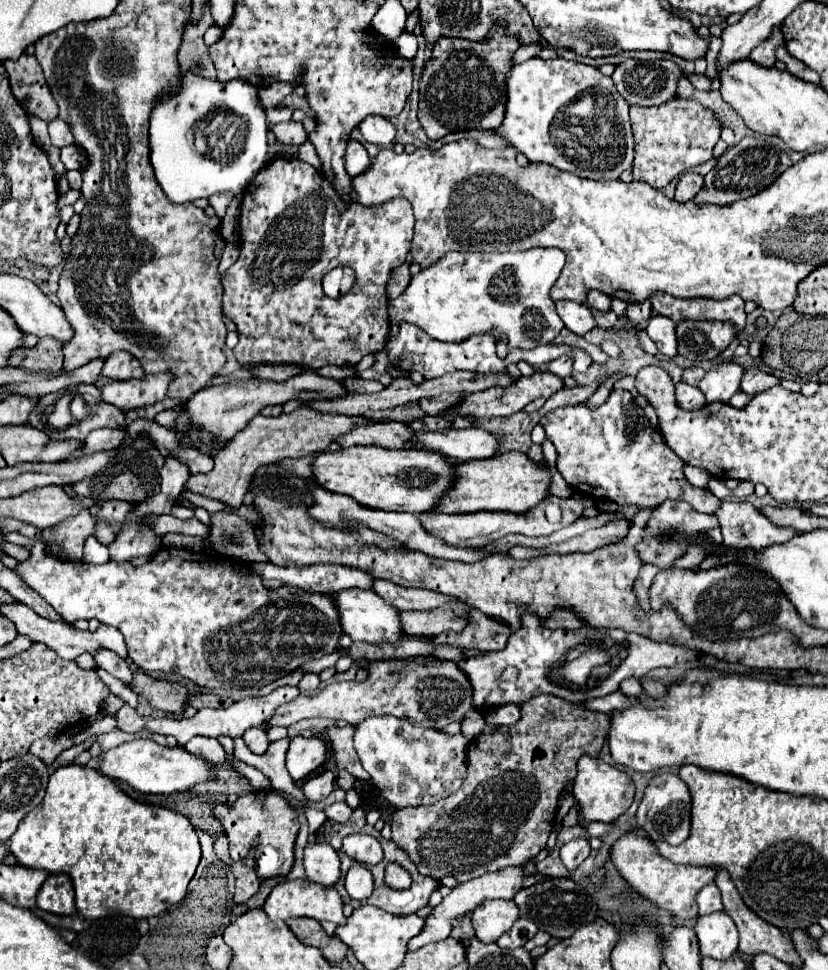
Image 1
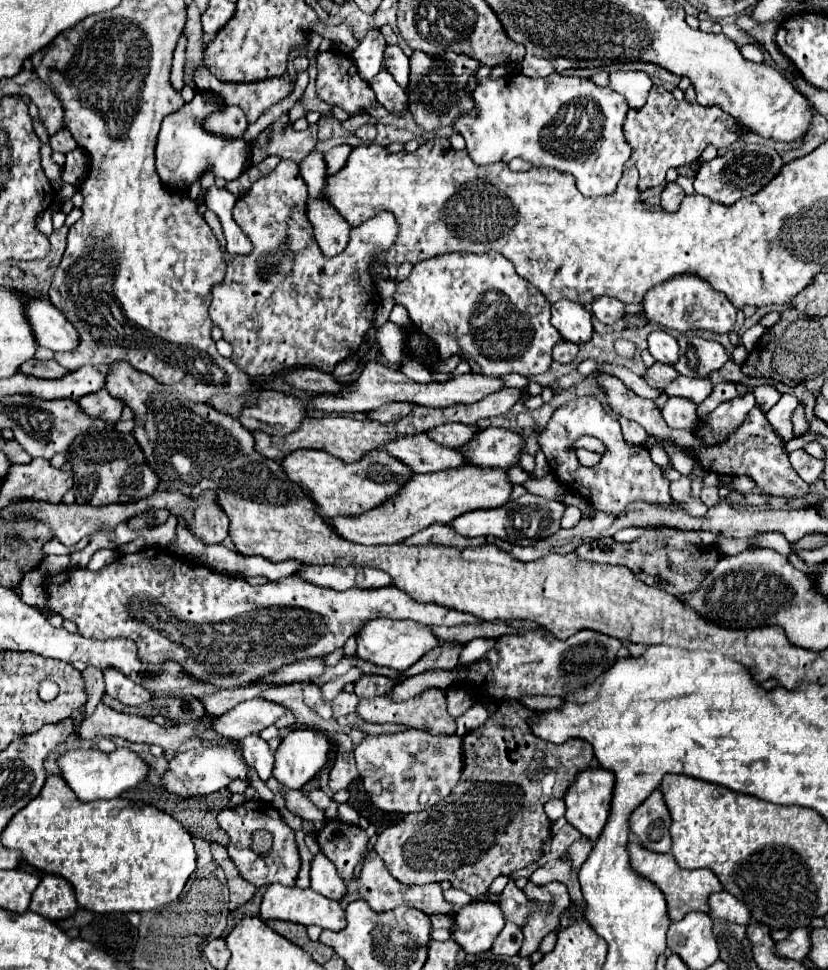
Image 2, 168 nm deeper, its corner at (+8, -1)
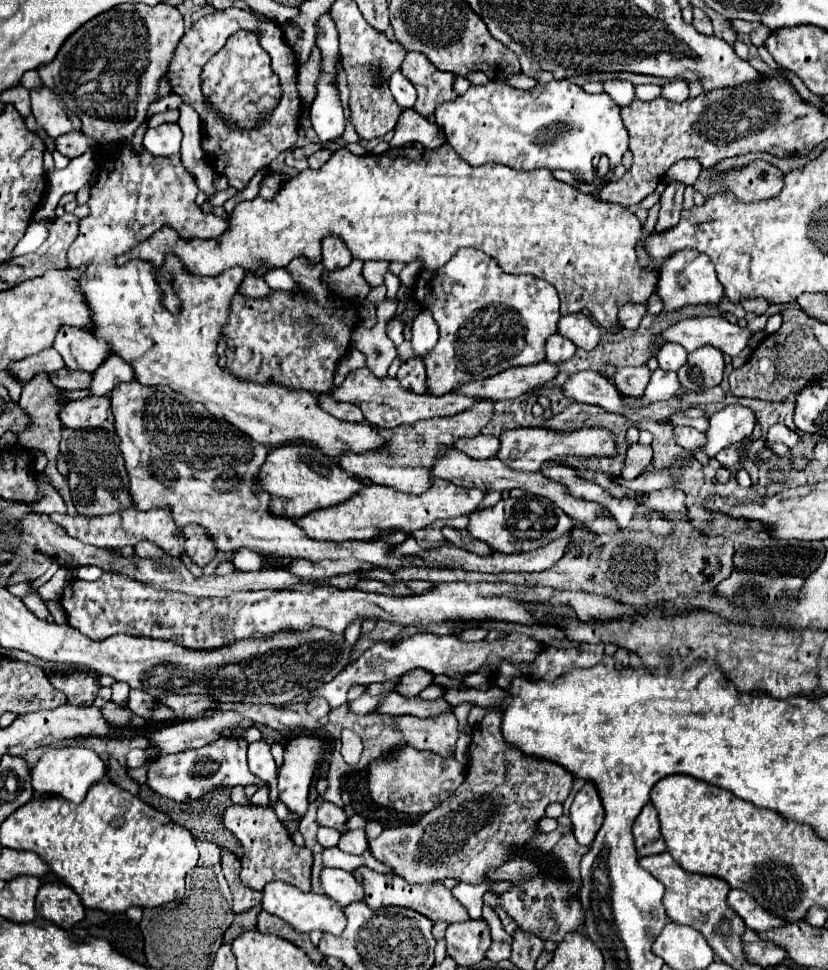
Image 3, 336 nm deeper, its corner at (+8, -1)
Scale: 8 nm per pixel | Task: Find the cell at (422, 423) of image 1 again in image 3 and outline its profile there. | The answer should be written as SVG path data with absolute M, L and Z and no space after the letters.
M475 436L475 438L457 438L455 448L473 456L473 458L491 458L497 454L499 438L495 436Z

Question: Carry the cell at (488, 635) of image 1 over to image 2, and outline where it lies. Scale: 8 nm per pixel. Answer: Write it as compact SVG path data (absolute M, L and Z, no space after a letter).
M445 642L439 648L435 648L433 652L425 654L417 664L407 668L403 672L403 676L411 678L411 676L427 672L427 670L453 670L457 666L459 652L461 652L461 644L459 642Z

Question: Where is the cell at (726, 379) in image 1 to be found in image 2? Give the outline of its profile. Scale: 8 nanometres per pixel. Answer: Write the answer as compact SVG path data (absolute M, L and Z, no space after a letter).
M679 376L673 382L669 382L663 392L667 396L681 396L681 398L687 398L695 404L701 404L711 394L711 390L713 390L713 384L711 384L709 378L699 380L699 378Z

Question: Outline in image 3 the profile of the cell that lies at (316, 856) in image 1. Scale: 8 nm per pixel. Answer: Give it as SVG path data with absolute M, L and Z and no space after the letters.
M323 868L321 870L321 888L323 892L333 898L339 906L347 906L355 900L363 898L363 888L357 884L351 872L339 868Z

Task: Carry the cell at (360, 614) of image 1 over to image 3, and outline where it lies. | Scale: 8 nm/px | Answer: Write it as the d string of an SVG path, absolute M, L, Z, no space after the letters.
M419 632L413 636L407 636L403 640L381 640L375 642L369 650L365 650L351 666L347 666L339 676L335 676L331 682L323 684L321 688L317 688L315 694L311 696L321 696L329 702L331 708L337 708L341 704L347 702L347 692L351 686L361 684L373 684L373 682L385 682L385 680L393 680L397 676L403 676L409 670L415 668L423 668L429 670L433 674L447 674L453 676L457 680L461 680L467 672L475 672L475 670L497 670L501 658L511 660L513 664L529 664L529 660L533 660L533 656L537 652L541 652L541 644L531 640L529 636L519 636L519 634L509 634L507 638L501 640L481 640L481 642L463 642L461 638L449 634L449 636L437 636L431 632Z

